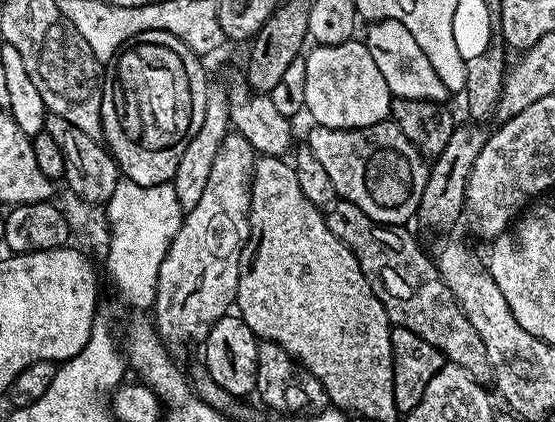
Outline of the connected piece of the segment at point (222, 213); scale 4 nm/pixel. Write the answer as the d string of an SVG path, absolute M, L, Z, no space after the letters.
M230 133L223 145L219 145L219 154L215 157L211 174L207 176L203 198L197 202L195 209L184 212L179 233L175 233L163 265L159 265L155 326L170 348L185 347L188 343L200 344L209 336L209 330L213 328L215 321L230 314L231 308L236 304L241 251L249 239L254 162L255 152L247 137L239 133Z

